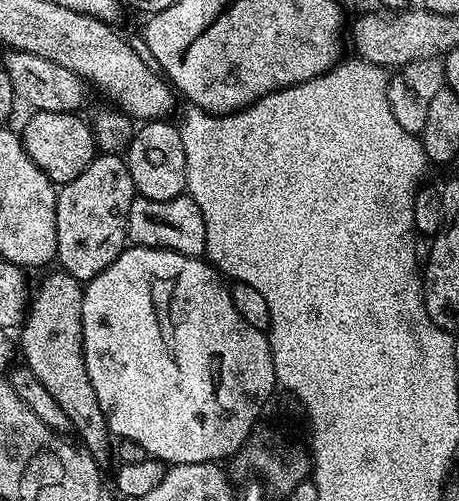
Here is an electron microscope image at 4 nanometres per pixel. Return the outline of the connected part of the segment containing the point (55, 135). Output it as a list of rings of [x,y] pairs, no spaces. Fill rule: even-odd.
[[[35,111],[30,114],[32,117],[24,123],[21,128],[23,138],[23,150],[45,171],[45,175],[56,186],[62,187],[77,179],[85,167],[97,155],[95,135],[91,126],[85,120],[82,121],[75,113],[54,113],[53,111]]]

